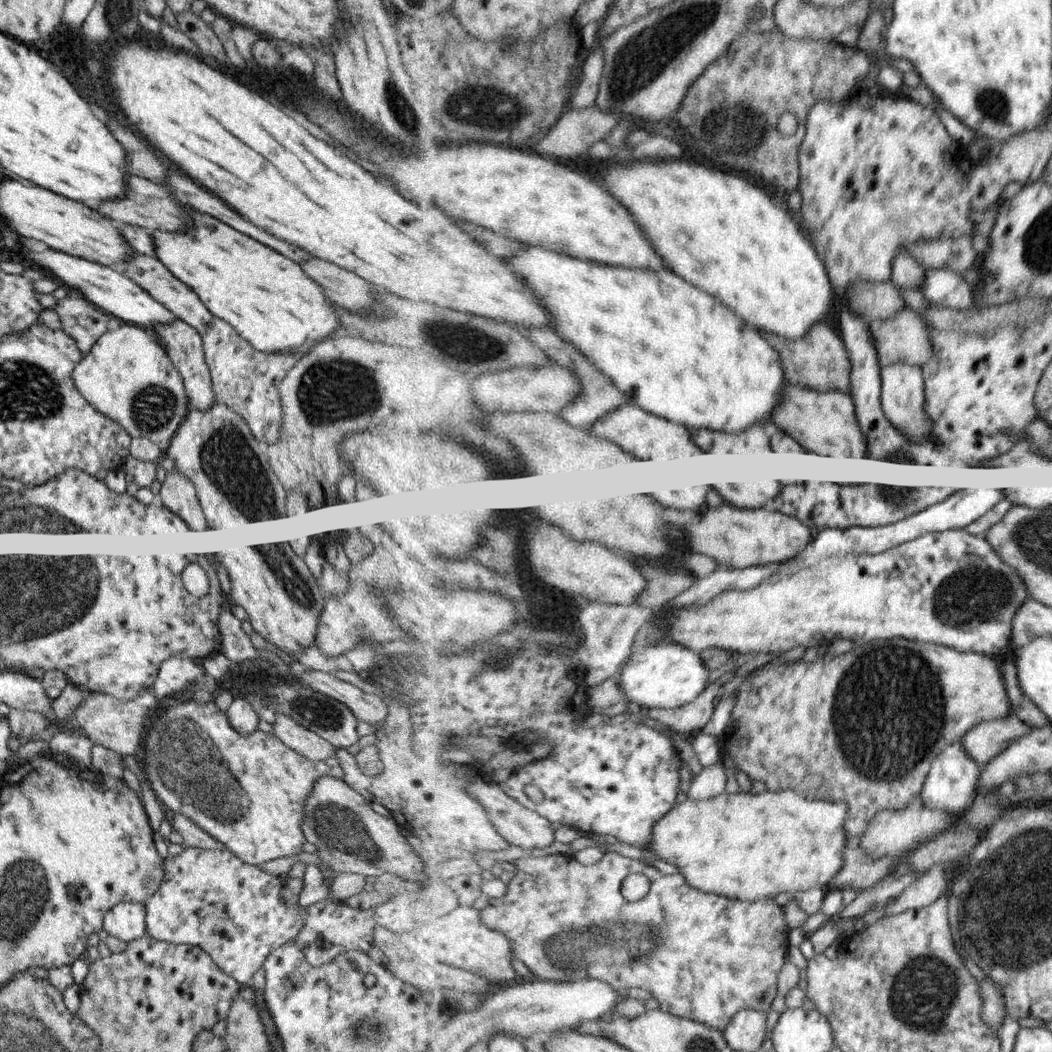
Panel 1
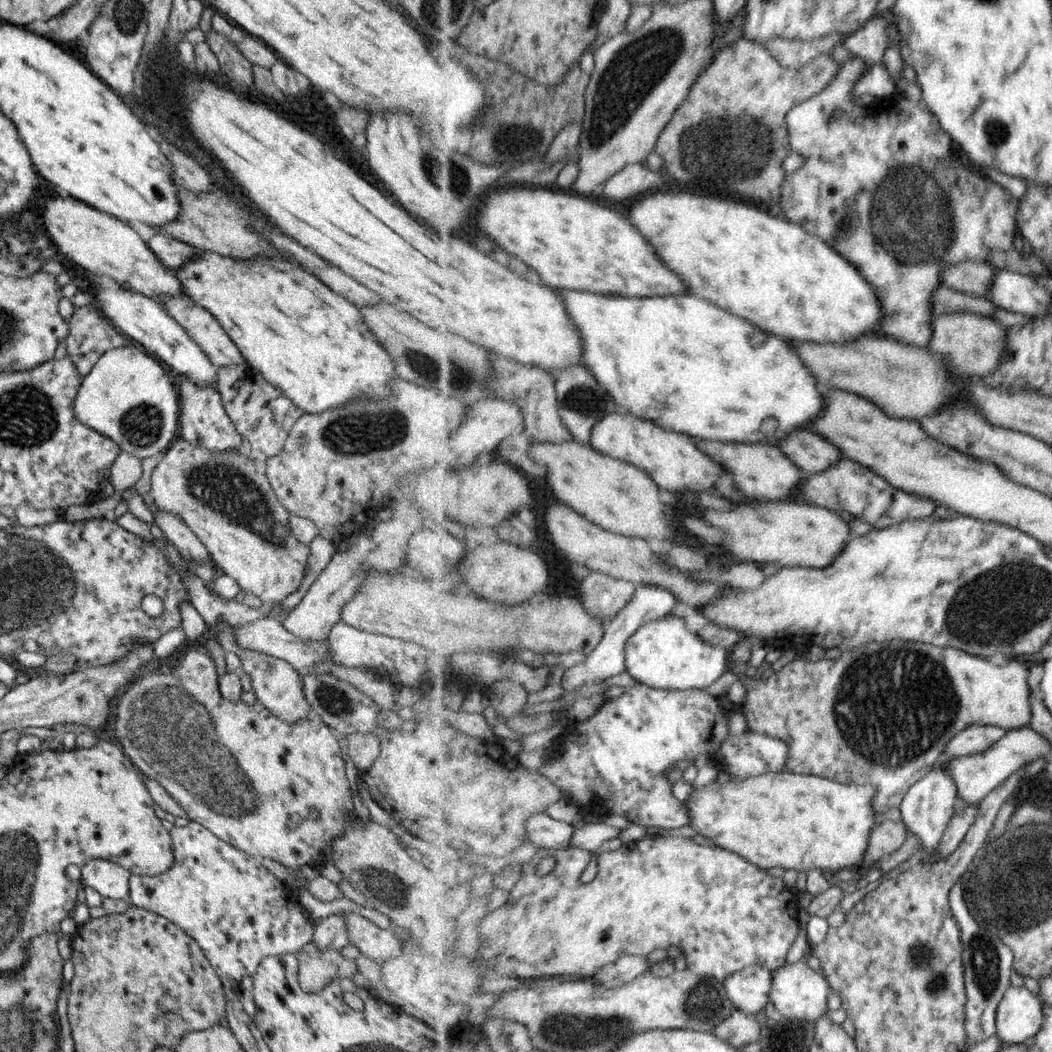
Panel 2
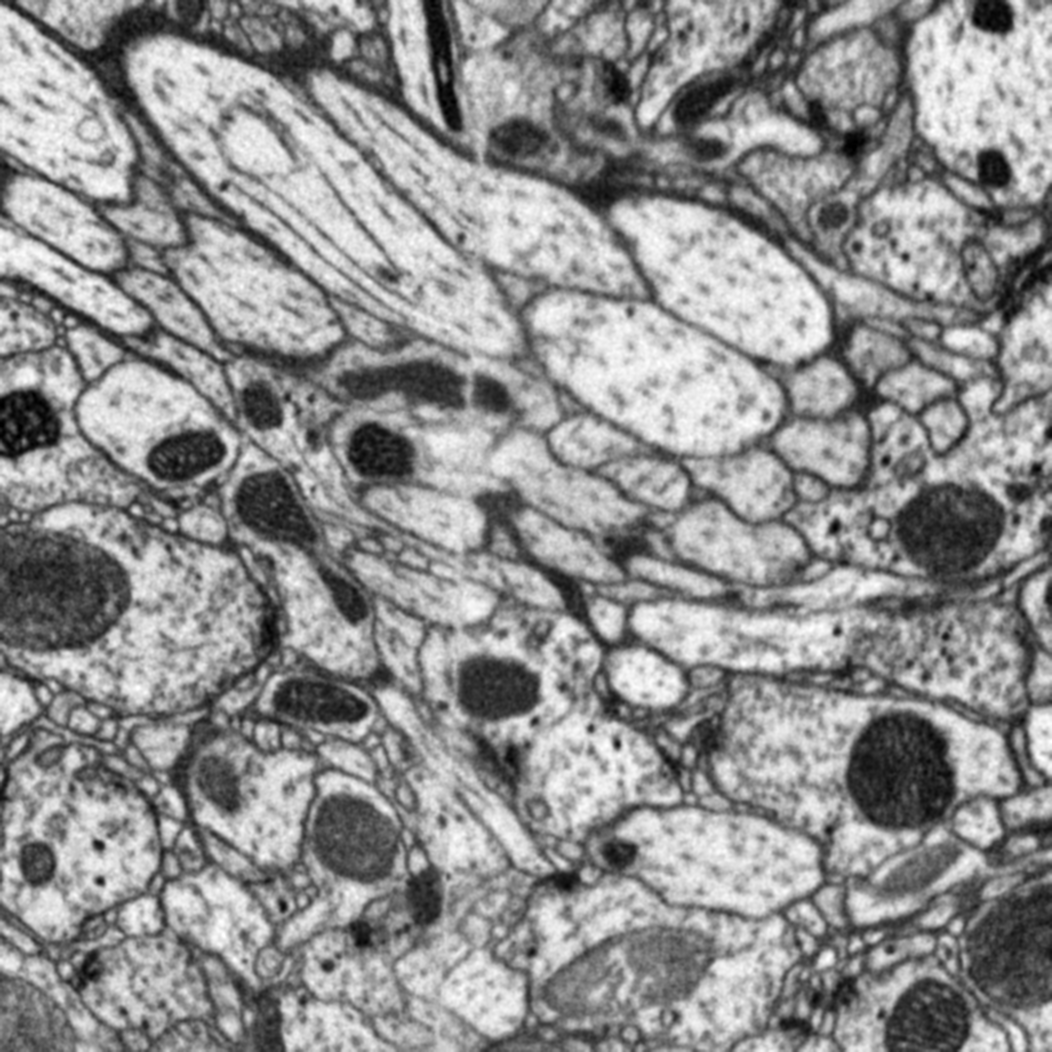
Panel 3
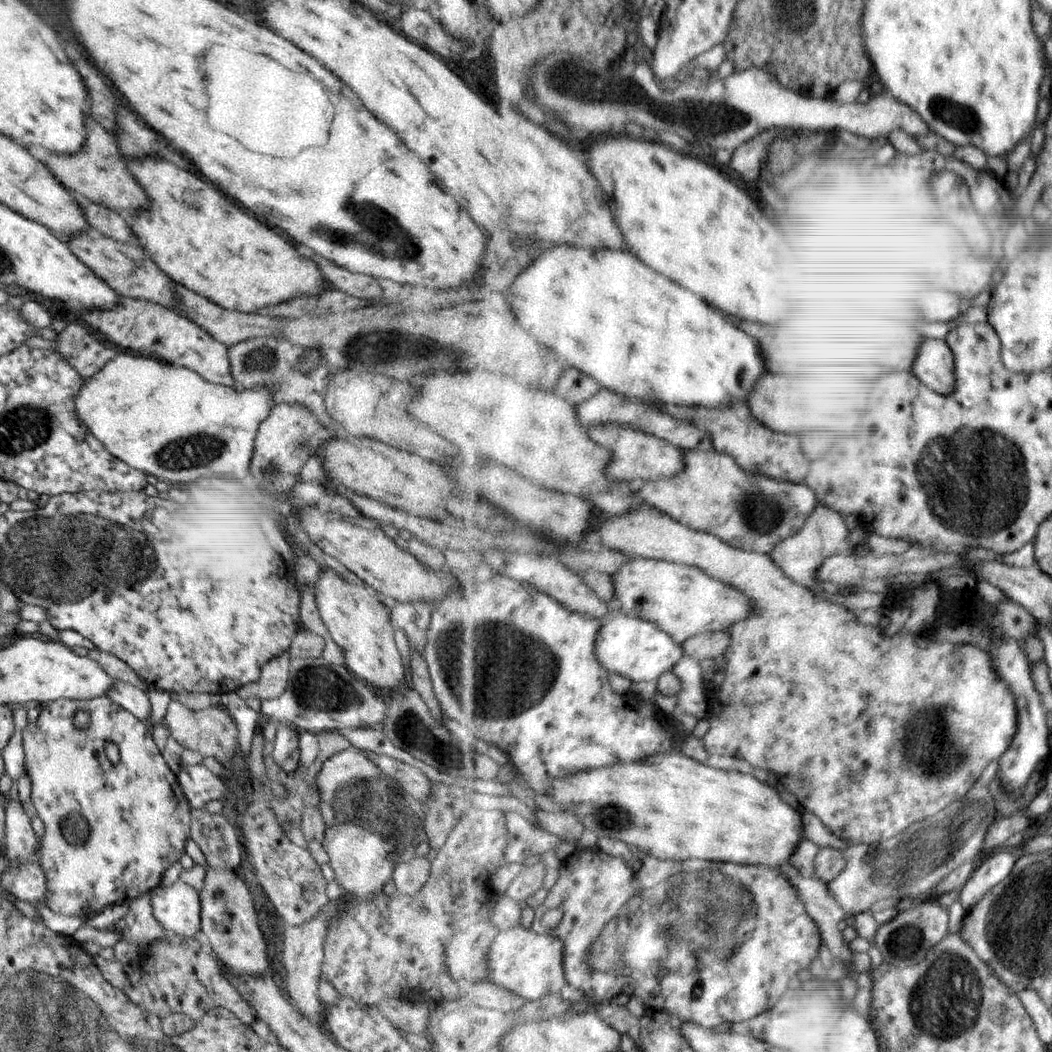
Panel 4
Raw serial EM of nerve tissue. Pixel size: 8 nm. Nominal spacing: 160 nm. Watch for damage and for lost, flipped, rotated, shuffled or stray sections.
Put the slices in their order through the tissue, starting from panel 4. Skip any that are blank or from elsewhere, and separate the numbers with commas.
4, 3, 1, 2

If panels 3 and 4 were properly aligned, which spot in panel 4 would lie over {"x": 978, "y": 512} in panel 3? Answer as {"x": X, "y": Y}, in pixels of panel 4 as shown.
{"x": 1004, "y": 468}

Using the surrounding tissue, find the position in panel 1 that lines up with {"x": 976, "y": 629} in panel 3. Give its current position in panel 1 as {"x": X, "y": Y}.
{"x": 934, "y": 568}

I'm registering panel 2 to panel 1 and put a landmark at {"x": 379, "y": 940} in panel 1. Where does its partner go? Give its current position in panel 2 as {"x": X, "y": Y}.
{"x": 383, "y": 983}

